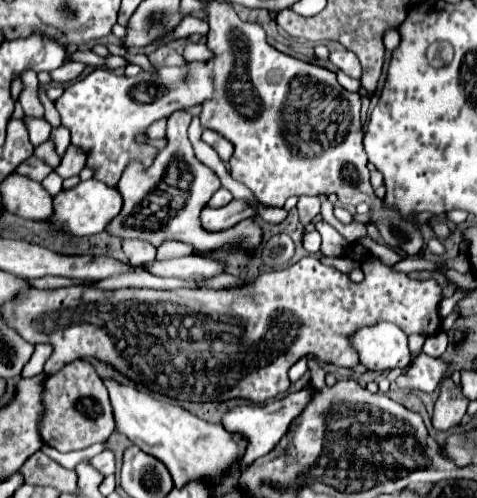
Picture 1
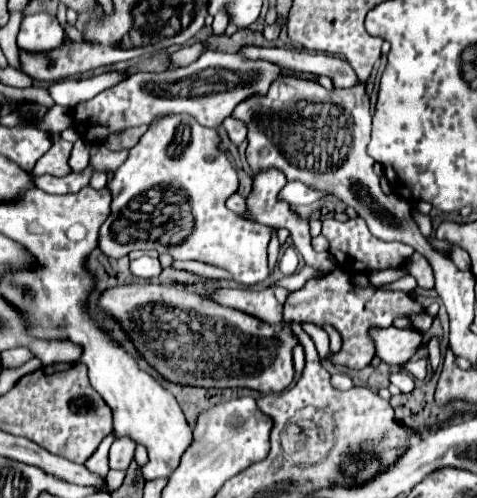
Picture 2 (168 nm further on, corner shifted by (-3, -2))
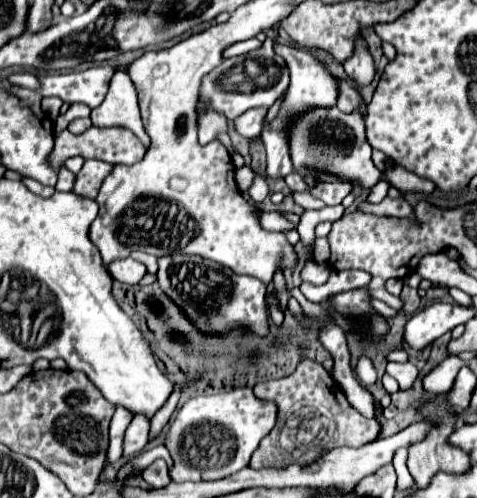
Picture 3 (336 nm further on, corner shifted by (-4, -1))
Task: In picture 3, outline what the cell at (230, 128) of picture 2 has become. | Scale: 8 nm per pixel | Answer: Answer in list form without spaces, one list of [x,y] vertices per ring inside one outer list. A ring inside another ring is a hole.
[[[252,108],[248,112],[244,112],[240,118],[236,118],[236,130],[246,136],[246,138],[256,138],[260,136],[260,130],[262,130],[262,122],[264,122],[264,116],[266,116],[268,108]]]

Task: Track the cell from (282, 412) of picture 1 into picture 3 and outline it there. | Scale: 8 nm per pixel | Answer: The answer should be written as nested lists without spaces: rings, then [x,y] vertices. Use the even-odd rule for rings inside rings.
[[[236,388],[224,394],[214,396],[196,396],[188,400],[176,414],[170,430],[166,434],[164,446],[168,448],[174,466],[170,468],[170,478],[174,482],[184,480],[220,480],[224,476],[232,476],[234,472],[248,466],[252,452],[258,448],[260,440],[274,428],[278,408],[270,400],[258,400],[250,388]]]

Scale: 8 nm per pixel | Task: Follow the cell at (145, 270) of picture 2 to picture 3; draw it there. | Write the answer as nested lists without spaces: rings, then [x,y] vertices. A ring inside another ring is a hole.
[[[120,258],[106,266],[108,274],[124,284],[138,284],[144,276],[144,266],[132,258]]]

